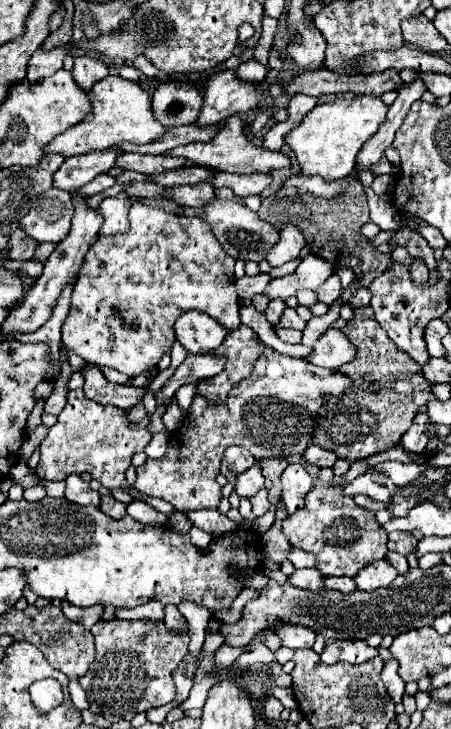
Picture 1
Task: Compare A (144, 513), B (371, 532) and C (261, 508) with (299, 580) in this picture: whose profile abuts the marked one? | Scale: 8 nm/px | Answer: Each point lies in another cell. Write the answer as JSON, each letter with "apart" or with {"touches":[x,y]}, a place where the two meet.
{"A":"apart","B":{"touches":[320,571]},"C":"apart"}

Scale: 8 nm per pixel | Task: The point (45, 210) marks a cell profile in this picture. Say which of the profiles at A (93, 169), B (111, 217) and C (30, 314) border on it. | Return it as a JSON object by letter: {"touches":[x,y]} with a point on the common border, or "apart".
{"A":{"touches":[63,189]},"B":"apart","C":{"touches":[70,221]}}

